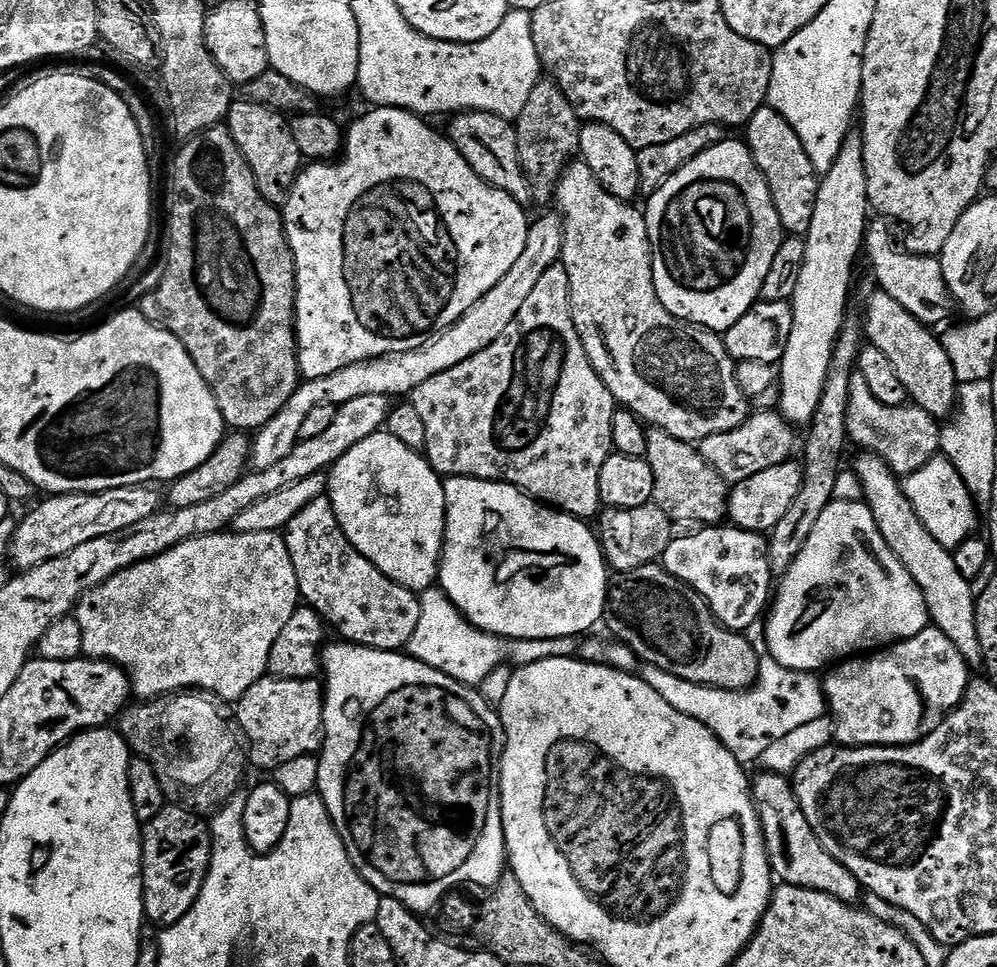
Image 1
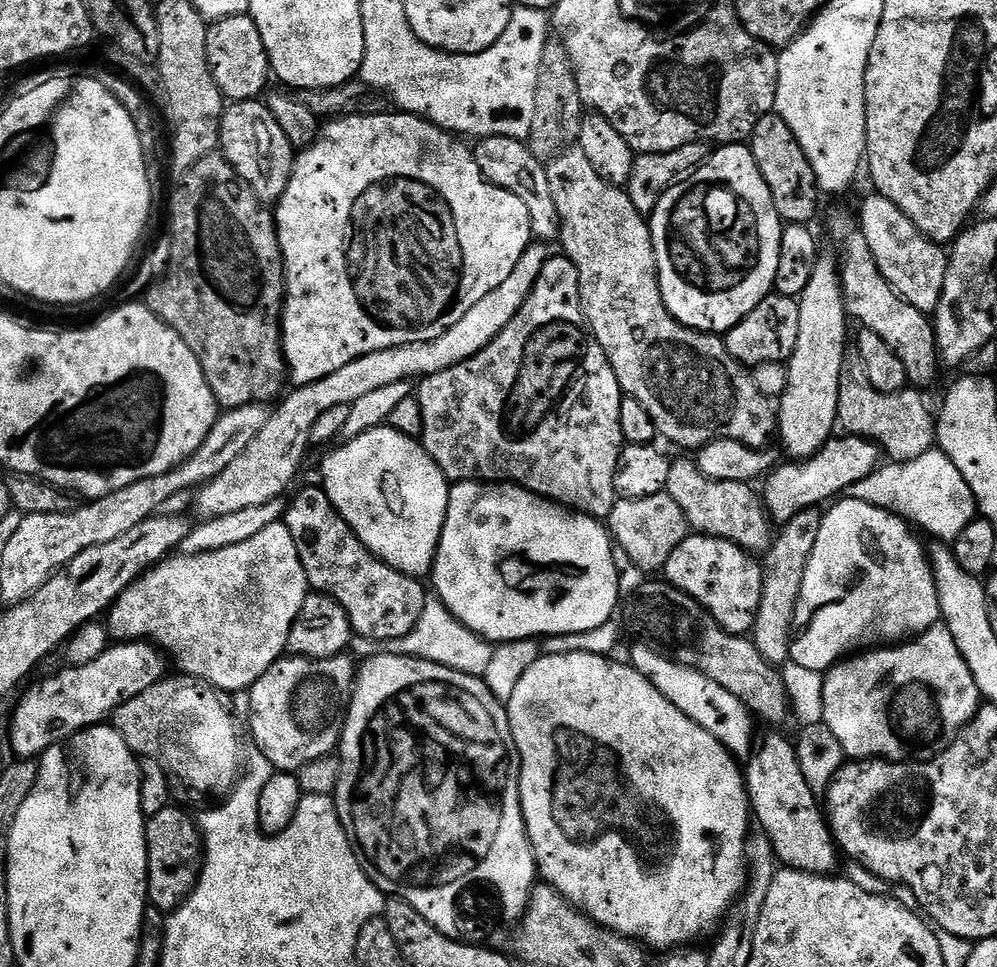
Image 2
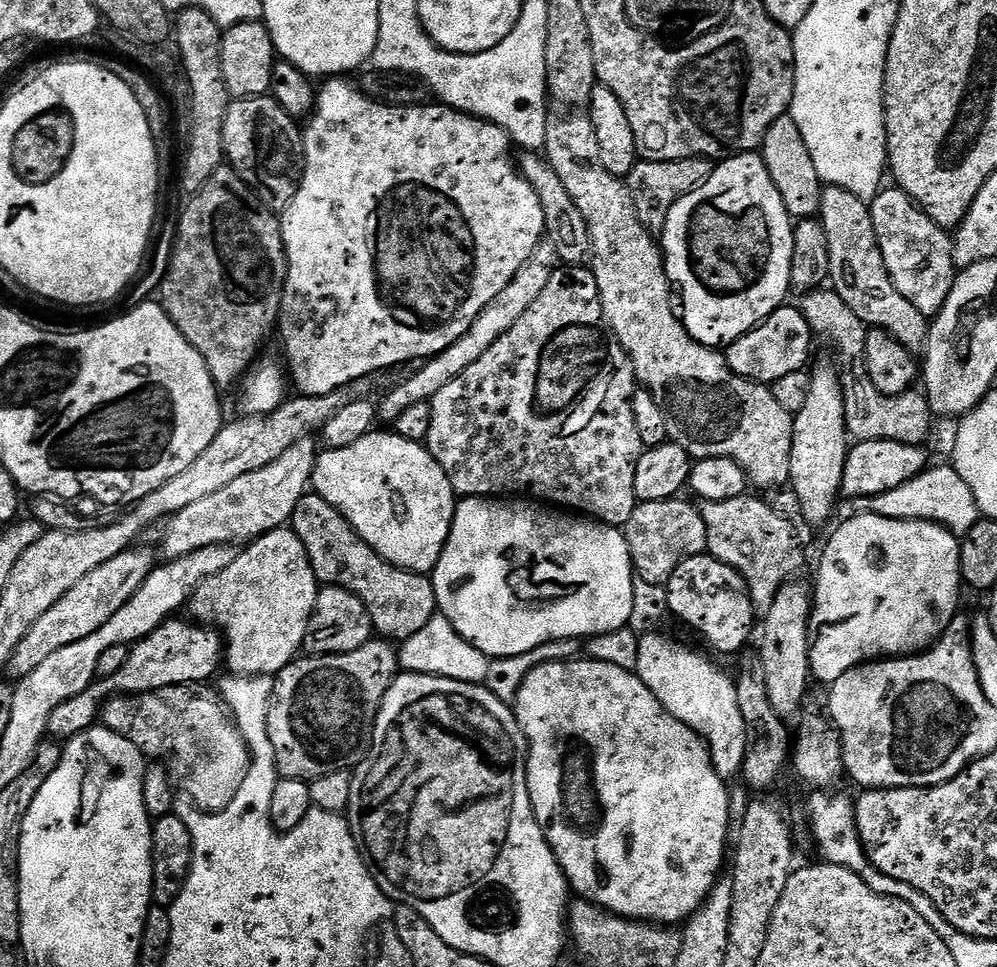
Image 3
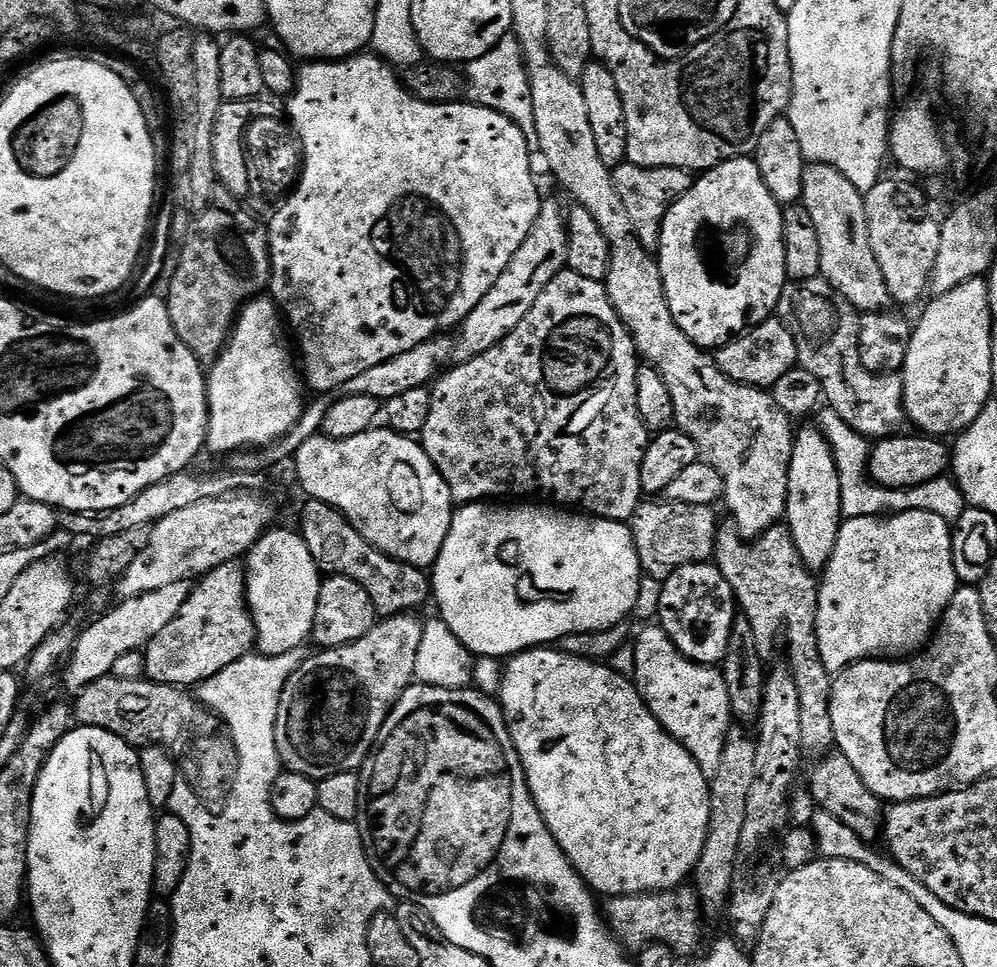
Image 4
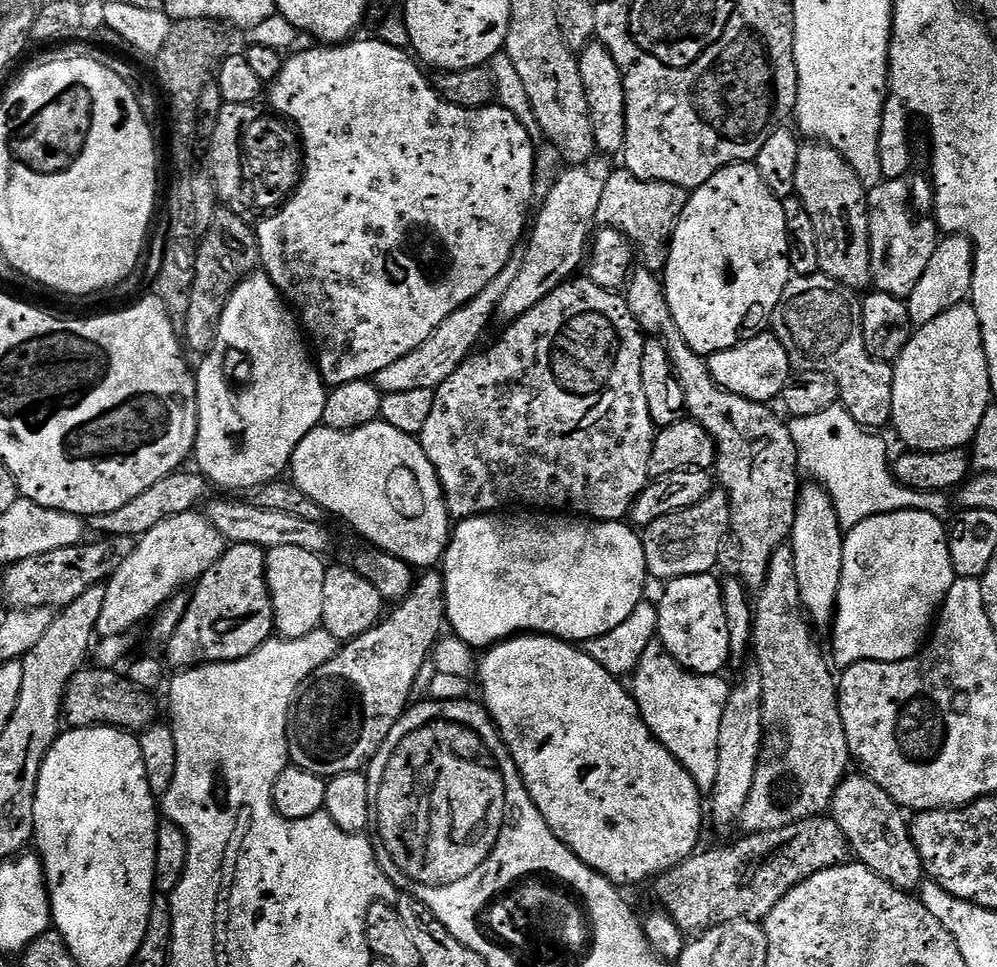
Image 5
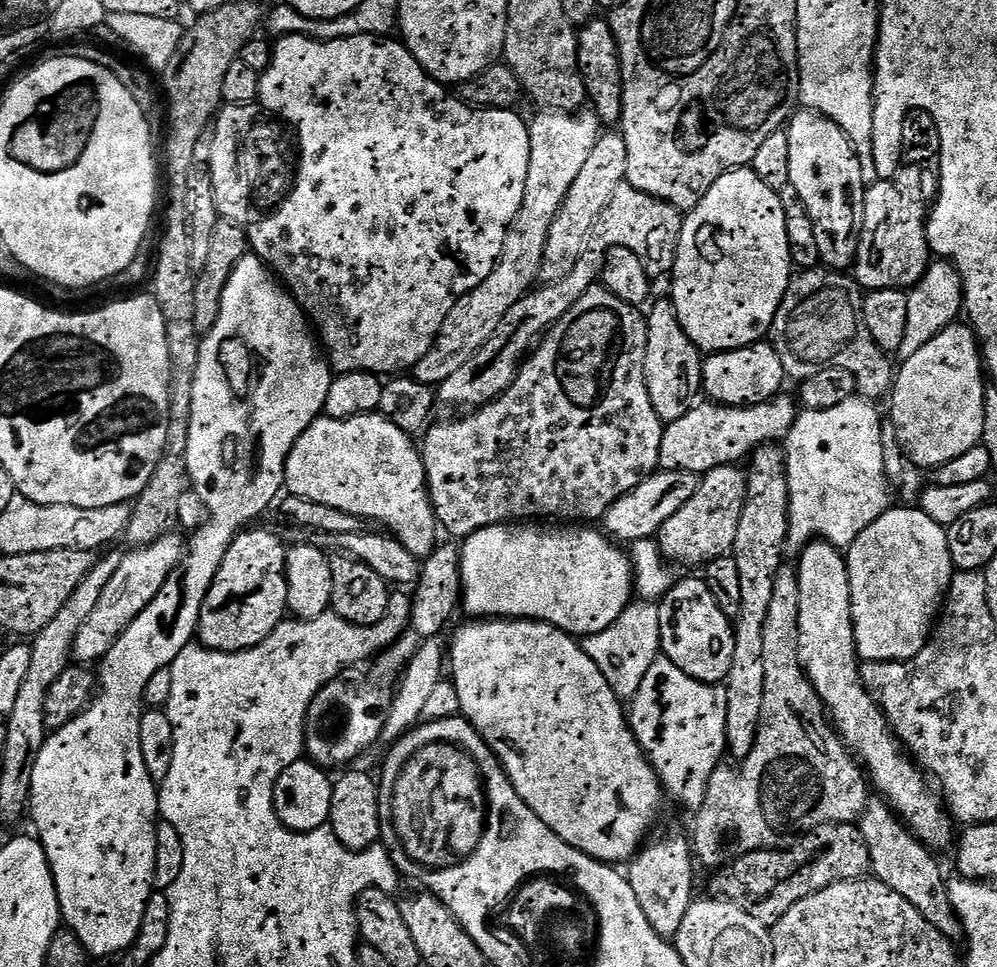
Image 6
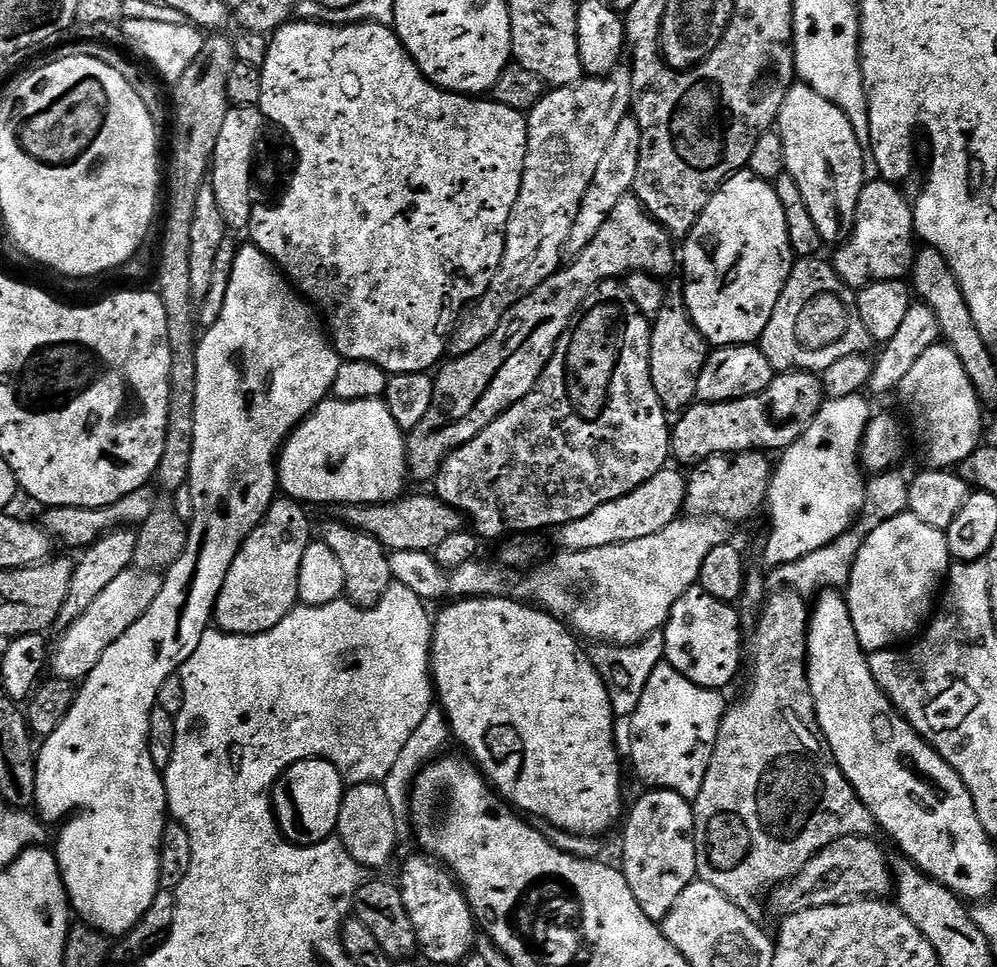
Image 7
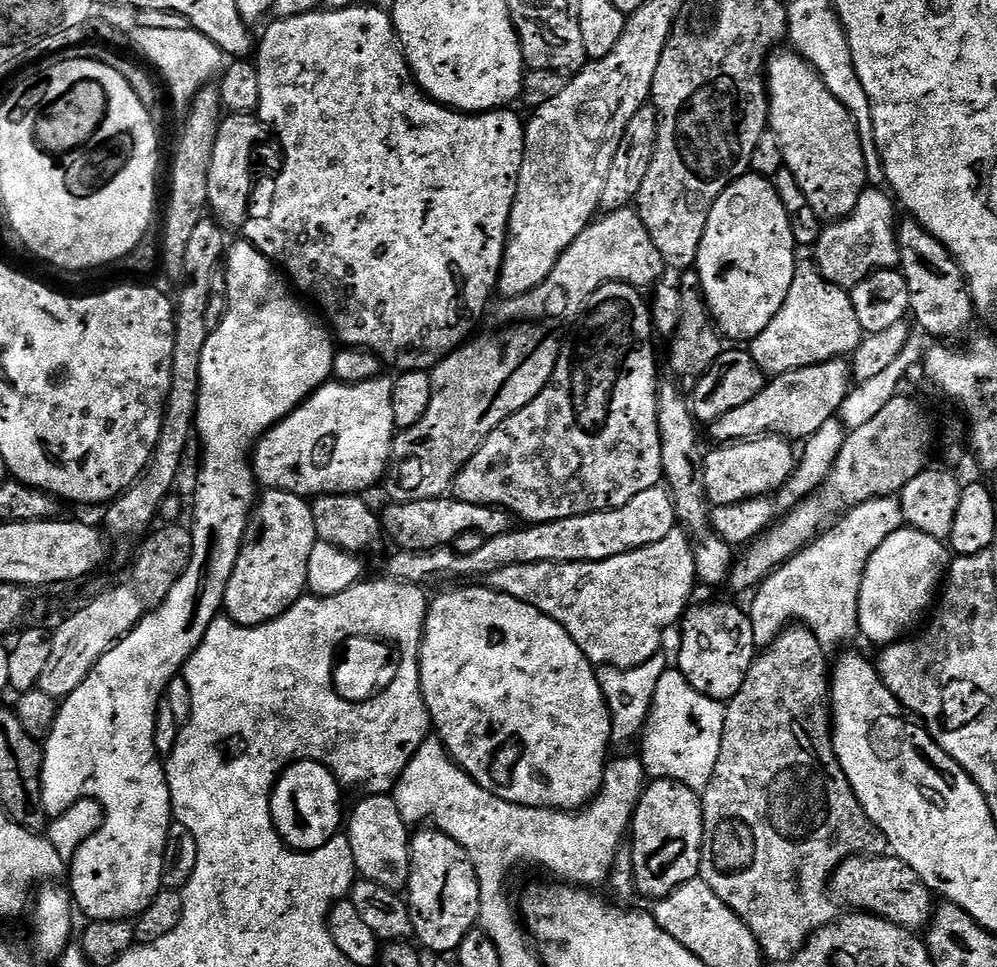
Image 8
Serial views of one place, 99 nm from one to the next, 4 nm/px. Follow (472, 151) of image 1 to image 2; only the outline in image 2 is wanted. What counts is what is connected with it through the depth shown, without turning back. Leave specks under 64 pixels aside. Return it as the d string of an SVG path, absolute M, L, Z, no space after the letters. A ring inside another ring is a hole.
M491 134L474 151L483 174L499 188L509 189L525 203L531 216L531 230L535 239L552 244L559 239L560 219L551 193L547 165L532 153L523 139L512 134Z

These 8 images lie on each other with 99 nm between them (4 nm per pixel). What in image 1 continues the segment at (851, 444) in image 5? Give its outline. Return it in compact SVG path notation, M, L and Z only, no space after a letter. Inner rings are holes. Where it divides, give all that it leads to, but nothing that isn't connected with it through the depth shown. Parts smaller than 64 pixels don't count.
M936 455L929 464L922 466L922 470L903 477L902 483L906 498L910 498L918 518L922 518L926 530L930 530L930 534L934 534L944 548L955 550L975 533L972 531L976 528L978 505L970 490L966 490L966 482L962 482L958 470L954 470L954 466L943 455Z

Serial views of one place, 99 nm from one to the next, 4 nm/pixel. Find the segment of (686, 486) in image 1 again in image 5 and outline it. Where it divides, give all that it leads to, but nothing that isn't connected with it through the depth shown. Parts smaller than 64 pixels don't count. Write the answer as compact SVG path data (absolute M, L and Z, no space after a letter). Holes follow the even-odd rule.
M785 546L785 547L783 547L783 548L779 548L779 549L778 549L778 551L777 551L777 552L776 552L776 553L775 553L775 554L774 554L774 555L772 555L772 557L771 557L771 558L770 558L770 566L769 566L769 567L768 567L768 573L767 573L767 574L766 574L766 582L765 582L765 583L764 583L764 585L763 585L763 586L762 586L762 587L761 587L761 588L760 588L760 589L758 589L758 595L757 595L757 596L760 596L760 597L758 597L758 598L757 598L757 597L755 597L755 600L754 600L754 615L753 615L753 618L752 618L752 648L753 648L753 649L754 649L754 656L755 656L755 652L756 652L756 660L754 660L754 664L755 664L755 667L757 667L757 668L759 668L759 670L760 670L760 673L761 673L761 674L762 674L762 694L763 694L763 695L764 695L764 718L765 718L765 721L767 721L767 723L768 723L768 724L769 724L769 725L772 725L772 724L777 724L777 726L778 726L778 727L780 727L780 728L782 728L782 729L783 729L783 730L784 730L784 732L785 732L785 736L784 736L784 753L782 753L782 754L781 754L781 756L780 756L780 760L776 760L776 761L774 761L774 762L773 762L773 764L772 764L772 768L771 768L771 766L770 766L770 765L768 765L768 762L762 762L762 763L761 763L761 764L760 764L760 765L759 765L759 766L758 766L758 770L757 770L757 771L756 771L756 773L755 773L755 774L754 774L754 786L750 786L750 798L746 798L746 810L742 810L742 814L741 814L741 815L740 815L740 822L739 822L739 827L740 827L740 828L741 828L741 829L743 829L743 828L744 828L744 829L743 829L743 831L744 831L744 832L745 832L745 833L748 833L748 834L751 834L751 833L754 833L754 832L769 832L769 831L770 831L770 830L778 830L778 829L779 829L779 828L781 828L781 827L782 827L782 826L790 826L790 825L791 825L791 824L793 824L793 823L794 823L794 822L798 822L798 821L799 821L799 820L805 820L805 819L806 819L806 818L810 818L810 817L811 817L811 816L818 816L818 815L821 815L821 814L824 814L824 813L827 813L827 812L828 812L828 811L829 811L829 809L831 809L831 807L832 807L832 799L833 799L833 798L834 798L834 794L835 794L835 793L836 793L836 787L837 787L837 786L838 786L838 785L839 785L839 784L840 784L840 783L841 783L841 782L843 782L843 780L844 780L844 778L845 778L845 776L847 776L847 775L849 775L849 772L850 772L850 768L848 768L848 764L849 764L849 765L850 765L850 753L849 753L849 751L848 751L848 743L847 743L847 742L846 742L846 730L845 730L845 729L844 729L844 727L843 727L843 726L842 726L842 714L841 714L841 713L840 713L840 694L839 694L839 691L838 691L838 680L837 680L837 677L836 677L836 676L835 676L835 675L834 675L834 672L833 672L833 669L832 669L832 668L831 668L831 667L830 667L830 664L829 664L829 661L828 661L828 660L827 660L827 659L826 659L826 656L825 656L825 660L826 660L826 661L824 661L824 656L823 656L823 654L822 654L822 653L820 653L820 648L819 648L819 646L818 646L818 645L816 645L816 644L815 644L815 642L814 642L814 641L812 641L812 632L813 632L813 633L814 633L814 628L813 628L813 625L812 625L812 624L811 624L811 623L810 623L810 621L809 621L809 619L808 619L808 617L807 617L807 615L806 615L806 613L805 613L805 610L804 610L804 607L803 607L803 606L802 606L802 602L801 602L801 601L800 601L800 595L799 595L799 594L798 594L798 578L797 578L797 577L796 577L796 575L795 575L795 574L794 574L794 554L793 554L793 553L792 553L792 550L791 550L791 547L788 547L788 546Z

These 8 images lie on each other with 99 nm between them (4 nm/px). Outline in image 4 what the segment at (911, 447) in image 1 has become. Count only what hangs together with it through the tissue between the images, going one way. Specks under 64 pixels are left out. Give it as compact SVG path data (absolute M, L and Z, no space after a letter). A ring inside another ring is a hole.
M823 278L788 282L785 283L780 295L775 315L787 326L790 334L794 334L799 367L810 370L810 374L814 374L814 378L818 378L818 382L824 387L825 393L832 394L839 384L848 388L848 400L842 401L834 408L847 427L862 438L894 436L903 429L900 428L906 424L903 379L896 374L877 374L862 366L860 347L858 346L861 313L856 311L853 304L846 302L846 298L842 298L842 294L834 291Z

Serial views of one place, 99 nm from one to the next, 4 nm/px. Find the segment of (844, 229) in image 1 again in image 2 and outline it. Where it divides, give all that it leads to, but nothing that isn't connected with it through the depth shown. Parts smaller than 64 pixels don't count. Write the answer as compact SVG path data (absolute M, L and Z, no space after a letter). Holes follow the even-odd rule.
M817 259L814 274L800 297L798 342L794 354L786 361L786 390L778 397L778 440L784 443L793 461L808 460L824 449L838 428L836 411L840 409L840 377L845 375L844 347L849 347L850 317L840 289L837 261Z

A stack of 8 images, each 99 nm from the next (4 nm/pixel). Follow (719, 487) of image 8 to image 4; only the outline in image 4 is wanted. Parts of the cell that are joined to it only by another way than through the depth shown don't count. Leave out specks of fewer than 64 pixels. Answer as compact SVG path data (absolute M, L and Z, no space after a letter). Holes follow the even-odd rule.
M644 502L637 508L630 521L632 537L636 539L636 553L640 567L663 582L687 564L703 564L713 559L716 550L718 521L709 506L670 504L667 502ZM652 503L652 504L648 504ZM660 503L660 504L656 504Z

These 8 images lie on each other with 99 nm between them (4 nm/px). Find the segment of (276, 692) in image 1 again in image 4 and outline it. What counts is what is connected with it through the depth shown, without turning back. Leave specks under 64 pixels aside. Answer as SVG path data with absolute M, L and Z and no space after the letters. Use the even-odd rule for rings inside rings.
M405 614L381 619L372 627L370 634L366 634L358 642L347 644L341 648L326 648L317 651L317 656L309 655L298 666L298 670L294 670L294 674L290 674L290 678L282 690L282 698L278 702L278 722L276 723L276 745L278 746L280 763L287 771L297 772L319 782L334 774L356 772L363 769L380 739L380 731L384 725L384 719L388 717L389 712L392 711L393 706L398 702L400 695L414 682L415 658L418 655L418 646L422 646L422 634L425 626L425 621L421 618L419 620L418 617L419 615L416 614Z

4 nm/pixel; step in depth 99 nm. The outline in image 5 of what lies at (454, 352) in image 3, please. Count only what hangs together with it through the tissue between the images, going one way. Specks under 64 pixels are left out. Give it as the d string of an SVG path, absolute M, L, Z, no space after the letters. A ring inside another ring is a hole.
M593 158L586 164L565 167L547 189L548 197L545 198L540 213L537 216L535 213L527 237L528 250L522 254L518 278L514 278L510 290L506 290L506 298L502 298L500 303L498 316L501 321L517 320L538 306L538 302L542 302L542 298L549 296L559 284L564 284L577 275L576 267L585 263L590 237L597 227L596 215L598 202L602 202L602 190L606 190L606 182L614 171L613 165L607 163L611 164L607 159Z

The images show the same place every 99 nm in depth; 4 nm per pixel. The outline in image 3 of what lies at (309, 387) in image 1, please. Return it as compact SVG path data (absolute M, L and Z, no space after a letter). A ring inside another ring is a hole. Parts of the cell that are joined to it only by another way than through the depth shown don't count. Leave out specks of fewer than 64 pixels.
M295 440L266 466L242 474L242 478L234 478L230 486L222 486L222 490L214 490L214 494L206 494L206 498L190 502L190 506L176 513L166 524L165 557L176 560L202 546L232 544L236 540L248 542L275 528L285 527L292 519L294 506L306 495L312 483L312 470L318 455L318 444L313 440Z

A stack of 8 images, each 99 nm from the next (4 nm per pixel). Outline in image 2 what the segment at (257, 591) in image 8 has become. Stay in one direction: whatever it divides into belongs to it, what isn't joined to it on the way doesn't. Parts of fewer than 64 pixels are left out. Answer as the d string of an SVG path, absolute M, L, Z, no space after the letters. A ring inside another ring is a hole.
M116 642L89 665L65 667L65 672L42 681L37 688L30 689L21 698L20 705L12 716L12 729L8 732L8 740L12 743L13 754L16 755L13 757L39 758L44 755L47 748L63 744L64 741L72 739L77 732L103 725L118 706L122 706L130 698L138 698L142 690L165 679L164 660L166 664L165 653L151 642Z

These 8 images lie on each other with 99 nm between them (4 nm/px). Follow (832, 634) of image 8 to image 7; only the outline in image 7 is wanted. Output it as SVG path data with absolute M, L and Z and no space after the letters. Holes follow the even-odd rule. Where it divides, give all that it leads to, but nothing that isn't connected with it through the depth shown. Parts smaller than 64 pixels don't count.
M900 470L873 475L867 481L864 490L864 505L856 518L856 523L841 536L834 538L830 546L822 546L822 550L814 550L814 554L806 554L800 560L779 565L773 571L776 573L770 576L771 583L773 580L776 586L792 588L805 598L815 597L817 593L827 588L843 589L852 576L852 567L858 558L858 550L862 550L862 542L866 542L868 535L878 530L882 522L908 511L909 483L909 477L907 475L904 477Z

